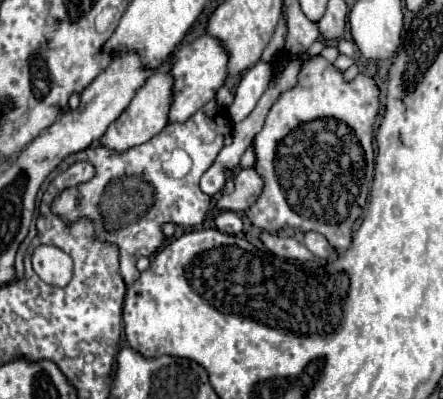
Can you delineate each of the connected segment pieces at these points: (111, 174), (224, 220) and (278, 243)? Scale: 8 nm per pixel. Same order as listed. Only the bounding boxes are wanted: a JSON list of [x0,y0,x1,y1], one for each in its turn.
[[64,100,232,286],[216,212,242,234],[260,232,312,260]]

